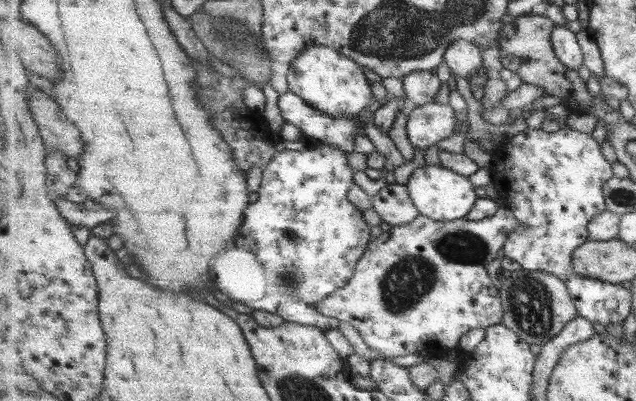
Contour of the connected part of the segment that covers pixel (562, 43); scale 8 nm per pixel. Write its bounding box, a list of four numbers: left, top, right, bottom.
[552,25,586,72]

